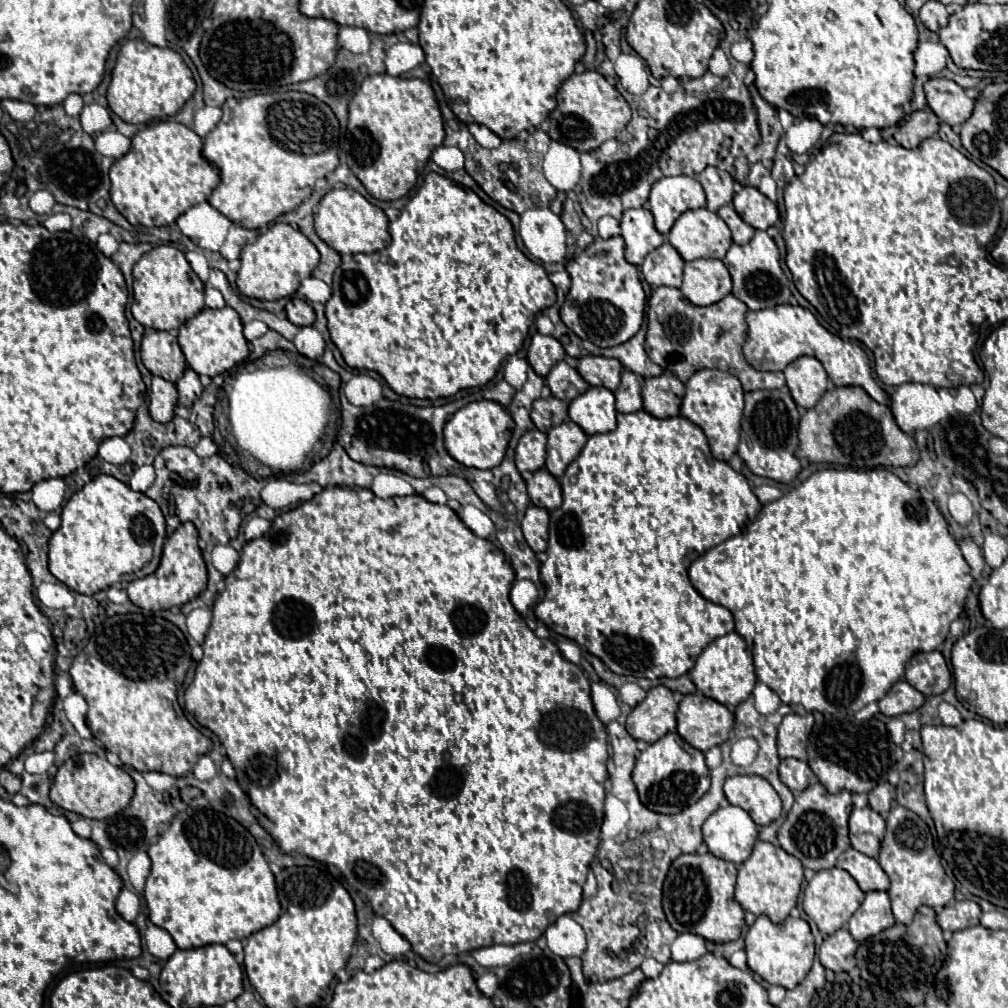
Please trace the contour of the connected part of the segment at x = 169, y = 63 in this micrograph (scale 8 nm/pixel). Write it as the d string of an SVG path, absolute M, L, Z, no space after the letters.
M126 40L118 52L108 88L108 104L116 116L130 124L144 124L176 116L178 110L192 98L196 82L182 56L172 48L158 48L146 40Z

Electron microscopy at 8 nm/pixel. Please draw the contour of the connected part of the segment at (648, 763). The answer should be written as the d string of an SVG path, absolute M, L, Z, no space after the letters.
M670 732L658 742L650 744L636 760L632 778L638 788L642 804L660 814L682 812L684 808L690 806L692 794L696 802L710 788L710 770L704 762L704 754L692 748L678 732Z

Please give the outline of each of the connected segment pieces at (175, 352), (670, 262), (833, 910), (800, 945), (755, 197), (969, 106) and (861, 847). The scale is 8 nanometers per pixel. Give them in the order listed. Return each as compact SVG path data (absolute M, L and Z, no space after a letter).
M146 330L140 346L144 366L168 382L176 382L186 370L186 358L178 346L176 336L160 330Z
M670 242L650 252L642 264L642 276L650 286L682 286L684 260Z
M838 866L816 872L816 876L808 882L808 886L804 890L804 910L816 922L816 926L822 934L834 934L836 930L846 926L846 922L858 910L862 900L864 900L864 892L858 888L856 880Z
M758 916L746 934L746 954L750 970L762 976L768 984L794 988L812 968L814 936L810 932L808 922L802 918L788 916L784 922L774 924L768 916Z
M744 186L734 194L734 208L744 222L756 230L766 230L778 222L778 208L754 186Z
M932 78L924 84L924 92L930 108L942 122L954 126L966 122L972 116L974 102L956 82L946 78Z
M853 794L848 828L852 848L870 858L878 858L880 842L886 832L886 820L870 808L868 794Z

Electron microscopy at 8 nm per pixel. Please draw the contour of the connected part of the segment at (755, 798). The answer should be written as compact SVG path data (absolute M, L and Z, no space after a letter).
M732 776L724 784L724 794L730 804L744 808L760 826L780 816L780 796L762 776Z

